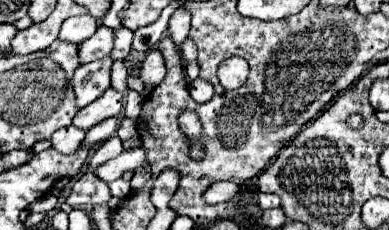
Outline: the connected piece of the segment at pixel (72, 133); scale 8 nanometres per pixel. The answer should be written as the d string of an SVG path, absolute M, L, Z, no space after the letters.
M67 126L67 128L59 128L57 132L53 132L51 146L61 154L75 154L83 138L85 138L83 130L75 126Z

